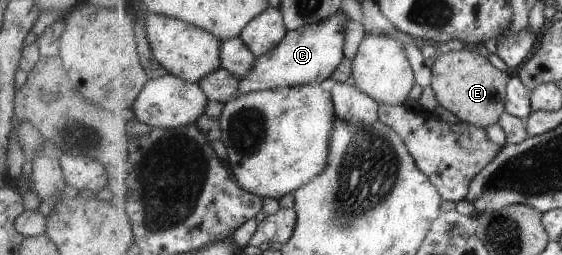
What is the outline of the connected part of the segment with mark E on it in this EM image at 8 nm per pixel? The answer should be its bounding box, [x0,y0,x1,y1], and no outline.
[432,47,510,128]

